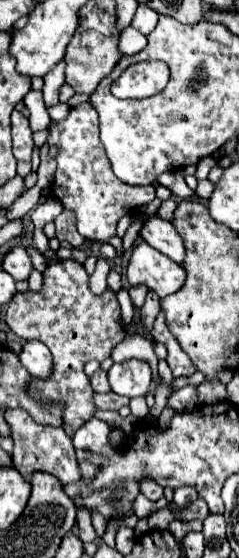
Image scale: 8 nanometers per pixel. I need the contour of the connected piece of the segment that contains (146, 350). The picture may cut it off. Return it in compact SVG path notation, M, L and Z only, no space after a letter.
M132 335L128 339L124 339L122 343L118 343L114 349L112 349L112 361L126 361L126 359L146 359L150 361L150 367L152 369L152 375L157 387L160 385L161 380L158 374L158 359L152 351L152 339L146 339L142 335Z

